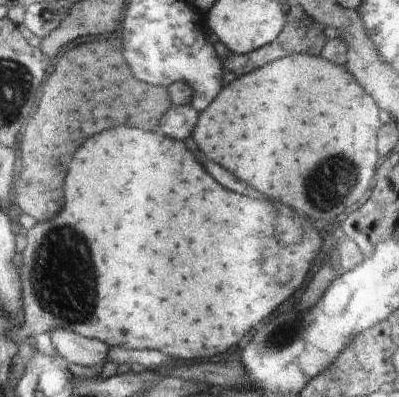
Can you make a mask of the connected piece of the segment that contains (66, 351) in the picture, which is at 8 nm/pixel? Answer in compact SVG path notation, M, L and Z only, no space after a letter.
M52 329L50 337L52 337L52 345L54 345L56 353L74 365L96 367L96 365L104 363L104 359L106 359L108 345L104 345L102 341L86 339L86 337L74 335L72 331L66 331L66 329Z

